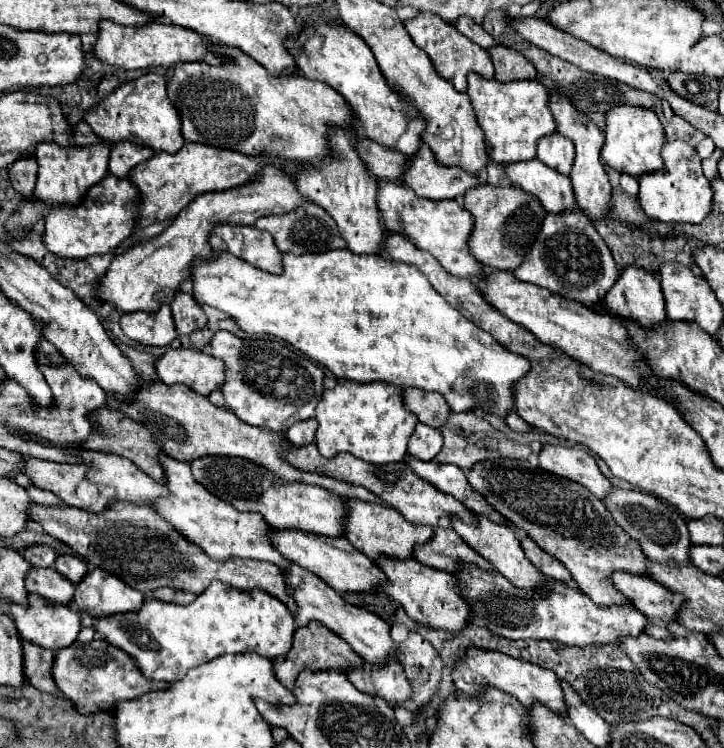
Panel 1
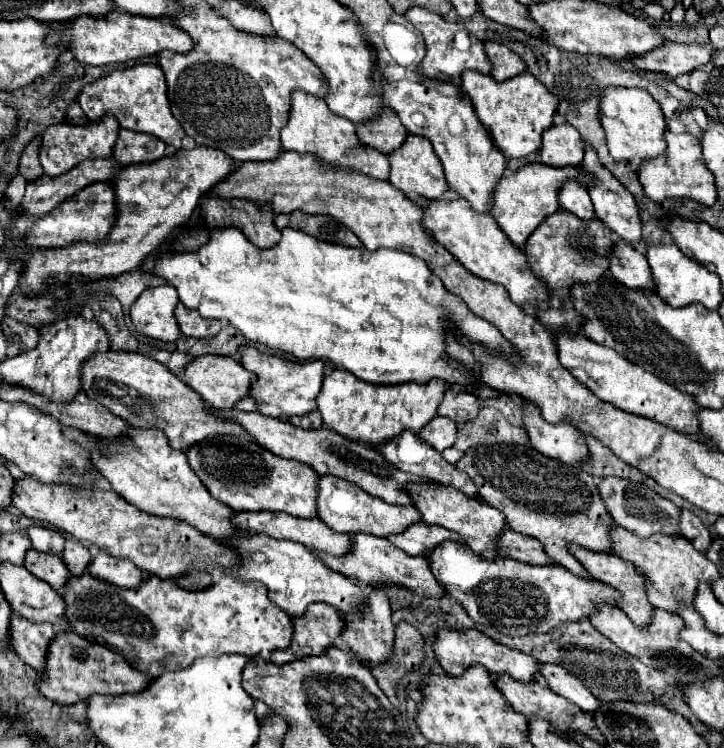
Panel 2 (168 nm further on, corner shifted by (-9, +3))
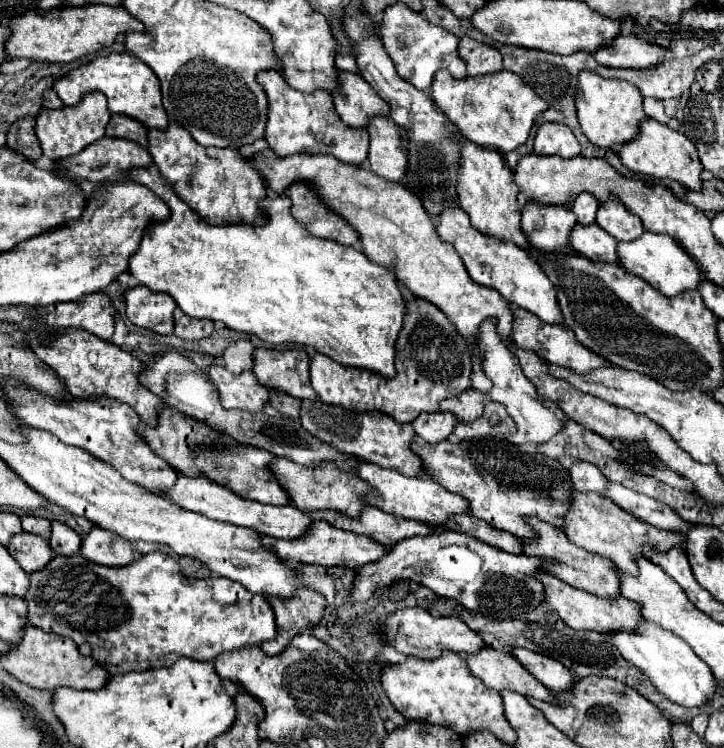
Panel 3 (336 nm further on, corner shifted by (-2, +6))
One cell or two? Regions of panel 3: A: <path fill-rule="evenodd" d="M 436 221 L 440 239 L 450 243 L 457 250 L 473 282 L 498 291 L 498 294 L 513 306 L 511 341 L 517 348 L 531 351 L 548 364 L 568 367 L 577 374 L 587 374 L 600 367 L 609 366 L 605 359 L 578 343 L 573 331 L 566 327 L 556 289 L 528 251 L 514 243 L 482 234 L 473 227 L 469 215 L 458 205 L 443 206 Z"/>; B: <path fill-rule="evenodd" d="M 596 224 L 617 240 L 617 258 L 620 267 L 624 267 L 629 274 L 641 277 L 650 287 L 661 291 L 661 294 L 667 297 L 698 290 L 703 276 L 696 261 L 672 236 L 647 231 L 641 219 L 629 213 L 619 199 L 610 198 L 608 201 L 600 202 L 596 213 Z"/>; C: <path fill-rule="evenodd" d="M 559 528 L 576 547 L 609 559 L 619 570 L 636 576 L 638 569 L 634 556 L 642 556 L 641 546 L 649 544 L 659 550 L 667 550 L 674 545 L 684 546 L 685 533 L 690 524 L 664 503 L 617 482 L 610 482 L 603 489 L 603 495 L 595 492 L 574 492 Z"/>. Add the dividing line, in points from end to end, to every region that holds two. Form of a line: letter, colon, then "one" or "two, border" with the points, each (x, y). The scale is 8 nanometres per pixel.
A: two, border (513, 307), (524, 308), (544, 322), (563, 324)
B: two, border (645, 229), (640, 235), (631, 240), (618, 242)
C: two, border (603, 494), (627, 513), (652, 526), (684, 533)

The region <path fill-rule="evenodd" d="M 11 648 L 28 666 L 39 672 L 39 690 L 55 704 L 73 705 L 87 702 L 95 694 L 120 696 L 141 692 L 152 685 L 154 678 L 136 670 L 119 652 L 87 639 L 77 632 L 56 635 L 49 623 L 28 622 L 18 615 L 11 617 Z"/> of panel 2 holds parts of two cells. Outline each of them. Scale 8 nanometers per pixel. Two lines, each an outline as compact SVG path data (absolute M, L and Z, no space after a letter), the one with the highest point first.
M18 615L11 617L11 648L28 666L44 673L48 648L56 635L49 623L28 622Z
M73 631L58 634L52 639L48 648L46 669L39 675L40 693L51 702L62 705L87 702L95 694L120 696L141 692L151 686L154 680L150 674L133 668L119 652Z

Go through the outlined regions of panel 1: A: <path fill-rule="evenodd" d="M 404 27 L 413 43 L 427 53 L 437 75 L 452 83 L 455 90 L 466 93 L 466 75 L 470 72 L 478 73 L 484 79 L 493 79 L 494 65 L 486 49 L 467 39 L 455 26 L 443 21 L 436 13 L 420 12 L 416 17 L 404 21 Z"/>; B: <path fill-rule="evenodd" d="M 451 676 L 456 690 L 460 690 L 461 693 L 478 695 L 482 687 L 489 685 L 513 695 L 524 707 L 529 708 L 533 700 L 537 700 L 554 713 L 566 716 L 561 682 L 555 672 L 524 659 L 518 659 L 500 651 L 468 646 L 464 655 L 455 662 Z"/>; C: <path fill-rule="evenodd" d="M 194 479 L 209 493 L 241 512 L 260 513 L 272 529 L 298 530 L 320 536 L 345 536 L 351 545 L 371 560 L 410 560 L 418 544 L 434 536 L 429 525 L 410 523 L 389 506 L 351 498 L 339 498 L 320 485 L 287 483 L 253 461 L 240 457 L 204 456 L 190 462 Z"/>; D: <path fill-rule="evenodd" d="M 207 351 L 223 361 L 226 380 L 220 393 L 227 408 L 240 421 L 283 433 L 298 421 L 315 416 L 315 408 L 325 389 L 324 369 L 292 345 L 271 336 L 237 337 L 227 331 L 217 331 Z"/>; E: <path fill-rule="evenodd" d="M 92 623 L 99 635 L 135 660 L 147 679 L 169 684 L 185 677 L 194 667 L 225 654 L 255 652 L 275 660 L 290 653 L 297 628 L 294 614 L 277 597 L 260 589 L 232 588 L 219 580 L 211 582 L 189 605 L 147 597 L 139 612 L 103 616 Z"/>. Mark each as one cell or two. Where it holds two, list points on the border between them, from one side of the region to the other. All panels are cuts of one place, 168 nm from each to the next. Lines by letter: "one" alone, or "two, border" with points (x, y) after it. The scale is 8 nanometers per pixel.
A: one
B: one
C: two, border (343, 498), (342, 502), (346, 509), (346, 514), (342, 521), (344, 535)
D: one
E: one

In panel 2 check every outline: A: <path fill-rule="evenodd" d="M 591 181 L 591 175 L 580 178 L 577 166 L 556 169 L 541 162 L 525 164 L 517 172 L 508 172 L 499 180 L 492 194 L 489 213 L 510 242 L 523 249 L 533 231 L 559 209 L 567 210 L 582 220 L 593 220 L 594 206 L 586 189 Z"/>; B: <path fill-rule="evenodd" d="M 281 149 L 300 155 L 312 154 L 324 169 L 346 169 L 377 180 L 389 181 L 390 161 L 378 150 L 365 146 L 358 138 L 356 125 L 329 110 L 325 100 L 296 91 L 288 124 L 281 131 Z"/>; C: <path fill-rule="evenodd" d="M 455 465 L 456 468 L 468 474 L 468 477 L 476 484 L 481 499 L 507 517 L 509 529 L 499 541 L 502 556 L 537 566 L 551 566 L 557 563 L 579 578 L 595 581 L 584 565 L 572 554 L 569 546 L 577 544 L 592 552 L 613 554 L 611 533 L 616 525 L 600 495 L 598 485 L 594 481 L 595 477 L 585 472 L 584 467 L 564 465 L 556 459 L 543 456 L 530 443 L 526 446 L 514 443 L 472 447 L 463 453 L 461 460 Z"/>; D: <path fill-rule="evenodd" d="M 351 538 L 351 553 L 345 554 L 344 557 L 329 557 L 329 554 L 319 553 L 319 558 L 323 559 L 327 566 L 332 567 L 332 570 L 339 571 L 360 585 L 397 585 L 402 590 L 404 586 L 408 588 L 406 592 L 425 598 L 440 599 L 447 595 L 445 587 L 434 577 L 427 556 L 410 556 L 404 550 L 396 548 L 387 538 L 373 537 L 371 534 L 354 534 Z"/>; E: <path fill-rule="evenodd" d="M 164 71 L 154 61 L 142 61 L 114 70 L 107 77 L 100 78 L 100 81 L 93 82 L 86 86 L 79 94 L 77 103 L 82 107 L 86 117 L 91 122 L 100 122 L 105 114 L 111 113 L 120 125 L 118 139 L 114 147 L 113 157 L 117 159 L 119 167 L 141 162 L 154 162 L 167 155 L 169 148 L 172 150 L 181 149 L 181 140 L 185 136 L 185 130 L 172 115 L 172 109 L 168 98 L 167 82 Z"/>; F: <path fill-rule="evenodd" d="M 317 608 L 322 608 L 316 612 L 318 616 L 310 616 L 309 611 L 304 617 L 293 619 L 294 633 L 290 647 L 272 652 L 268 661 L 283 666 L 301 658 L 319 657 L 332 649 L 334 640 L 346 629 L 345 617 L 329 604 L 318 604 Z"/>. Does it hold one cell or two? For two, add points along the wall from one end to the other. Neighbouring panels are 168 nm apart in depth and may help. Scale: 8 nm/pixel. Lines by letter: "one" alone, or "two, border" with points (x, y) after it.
A: two, border (585, 185), (575, 179), (567, 179), (557, 190), (556, 196), (561, 208)
B: one
C: two, border (509, 529), (535, 537), (541, 543), (544, 551), (555, 562)
D: one
E: two, border (120, 129), (124, 128), (149, 133), (162, 140), (168, 148)
F: one

